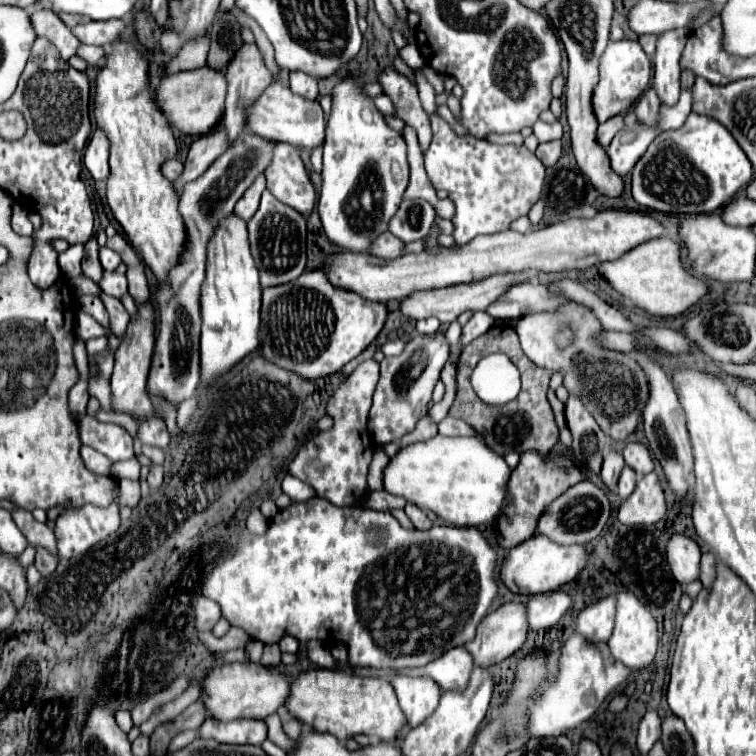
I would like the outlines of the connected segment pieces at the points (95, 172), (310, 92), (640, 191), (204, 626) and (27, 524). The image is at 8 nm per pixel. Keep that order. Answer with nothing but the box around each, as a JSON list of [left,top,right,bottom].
[[84,130,110,182],[290,70,318,100],[632,114,752,214],[194,596,222,630],[12,508,56,554]]

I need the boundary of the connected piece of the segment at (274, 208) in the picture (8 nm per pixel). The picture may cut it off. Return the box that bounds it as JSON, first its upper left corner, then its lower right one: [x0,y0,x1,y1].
[248,190,306,288]

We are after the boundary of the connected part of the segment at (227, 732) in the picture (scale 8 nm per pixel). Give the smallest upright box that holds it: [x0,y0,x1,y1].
[200,718,268,744]

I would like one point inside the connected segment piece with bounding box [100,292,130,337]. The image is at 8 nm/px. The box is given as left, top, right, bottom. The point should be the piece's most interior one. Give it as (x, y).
(119, 319)

